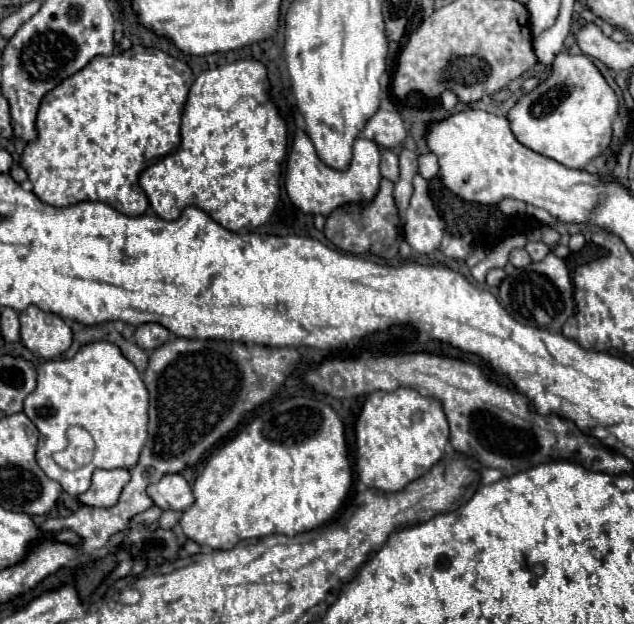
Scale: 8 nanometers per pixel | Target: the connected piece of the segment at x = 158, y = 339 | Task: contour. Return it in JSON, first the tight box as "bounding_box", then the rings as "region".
{"bounding_box":[135,324,169,350],"region":[[[143,324],[135,330],[135,342],[143,350],[153,350],[169,340],[169,330],[161,324]]]}

